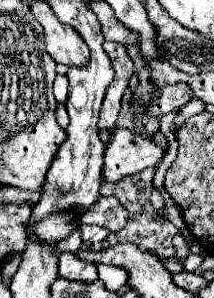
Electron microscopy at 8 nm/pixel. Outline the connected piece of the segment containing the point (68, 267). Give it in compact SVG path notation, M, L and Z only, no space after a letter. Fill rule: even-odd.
M72 252L60 254L58 276L66 278L66 280L78 280L78 282L94 282L94 280L98 280L96 266L80 262Z

